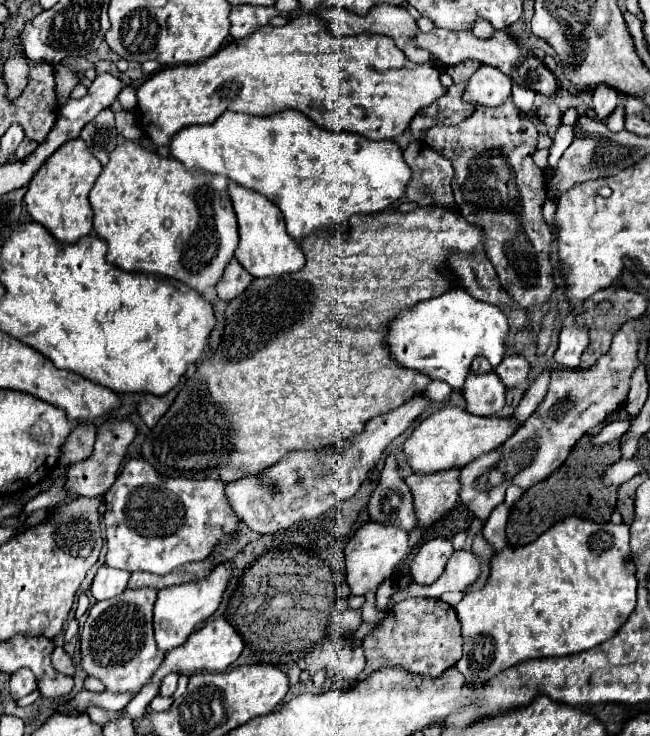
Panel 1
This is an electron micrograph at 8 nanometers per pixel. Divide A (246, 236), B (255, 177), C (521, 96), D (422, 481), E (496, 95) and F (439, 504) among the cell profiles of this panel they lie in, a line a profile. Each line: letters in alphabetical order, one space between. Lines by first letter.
A
B
C
D F
E

